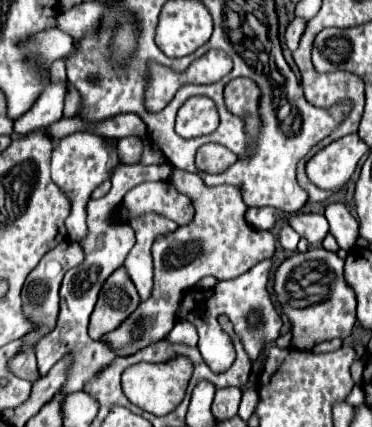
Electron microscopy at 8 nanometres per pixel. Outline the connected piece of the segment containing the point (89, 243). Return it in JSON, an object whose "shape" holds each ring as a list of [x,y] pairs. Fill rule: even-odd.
{"shape":[[[135,136],[121,138],[117,142],[117,152],[119,152],[119,160],[123,160],[125,164],[117,164],[117,168],[113,170],[111,192],[107,196],[99,198],[99,200],[89,200],[89,204],[87,204],[87,236],[80,242],[85,260],[81,262],[79,268],[71,268],[63,278],[63,284],[61,284],[61,314],[59,314],[59,320],[57,320],[57,328],[49,336],[41,338],[35,346],[39,378],[47,376],[45,372],[49,372],[67,354],[73,356],[71,368],[89,368],[89,364],[93,364],[93,360],[97,360],[97,352],[89,352],[89,348],[93,348],[93,340],[87,334],[89,314],[93,312],[93,306],[97,302],[101,286],[119,266],[123,266],[129,250],[135,244],[135,232],[129,228],[129,224],[113,222],[118,221],[115,220],[117,208],[121,206],[123,196],[131,188],[135,188],[137,184],[147,182],[147,180],[169,180],[169,176],[171,176],[171,166],[167,162],[159,164],[159,166],[137,164],[141,160],[141,154],[143,154],[143,142]]]}

